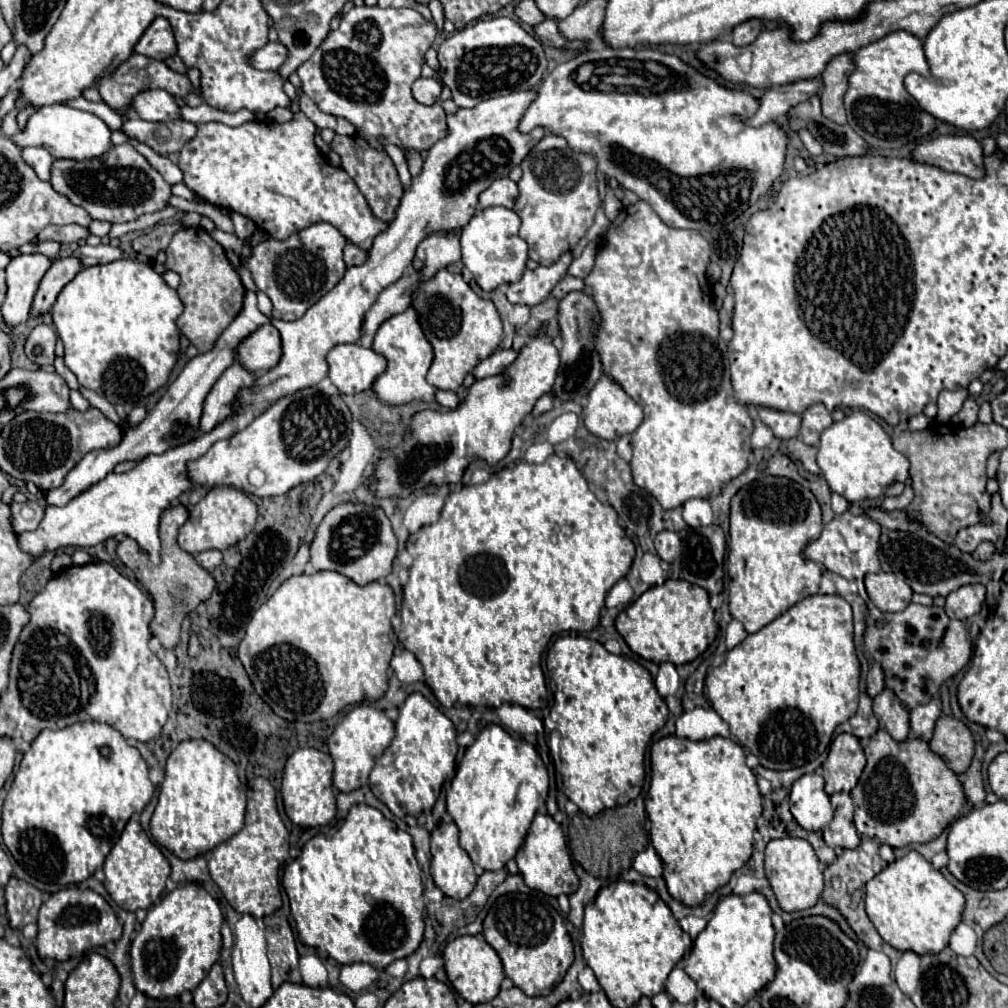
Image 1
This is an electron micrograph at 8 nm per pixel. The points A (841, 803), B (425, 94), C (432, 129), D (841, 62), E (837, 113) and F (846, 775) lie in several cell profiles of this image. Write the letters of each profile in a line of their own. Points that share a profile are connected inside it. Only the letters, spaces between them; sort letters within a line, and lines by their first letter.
A
B
C
D E
F

